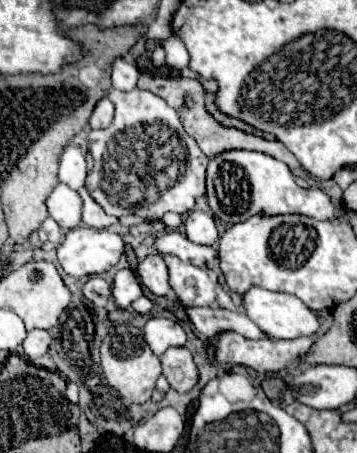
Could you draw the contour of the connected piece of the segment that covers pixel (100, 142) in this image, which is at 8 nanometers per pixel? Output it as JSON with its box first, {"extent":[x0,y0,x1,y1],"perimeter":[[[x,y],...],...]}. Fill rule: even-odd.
{"extent":[86,88,208,220],"perimeter":[[[140,88],[130,92],[110,90],[108,98],[116,106],[112,124],[92,130],[88,136],[94,154],[94,170],[86,178],[86,186],[92,198],[110,216],[136,214],[146,220],[160,220],[166,212],[190,212],[194,200],[206,196],[208,156],[184,130],[178,110],[164,98]],[[132,182],[136,182],[136,196],[128,196]]]}

